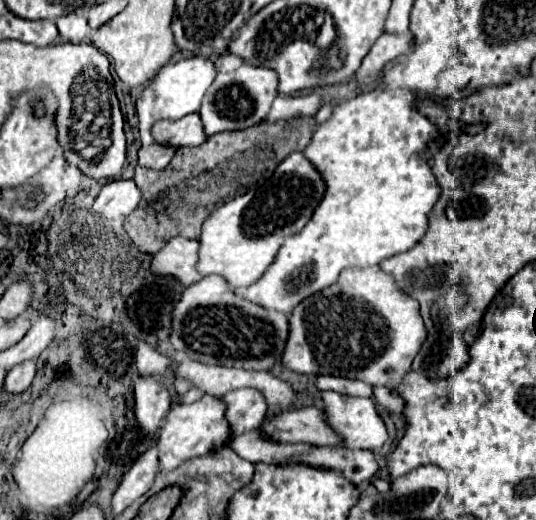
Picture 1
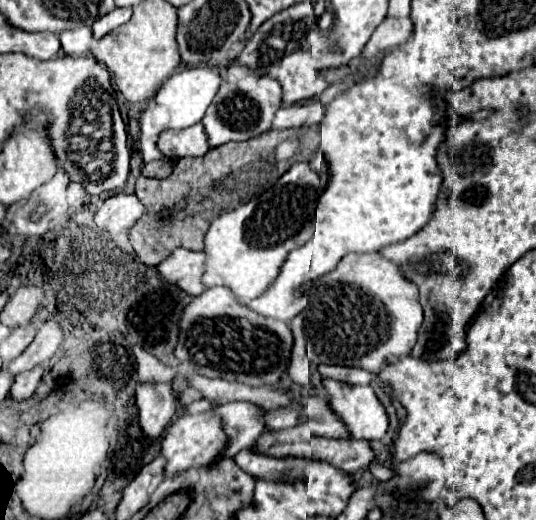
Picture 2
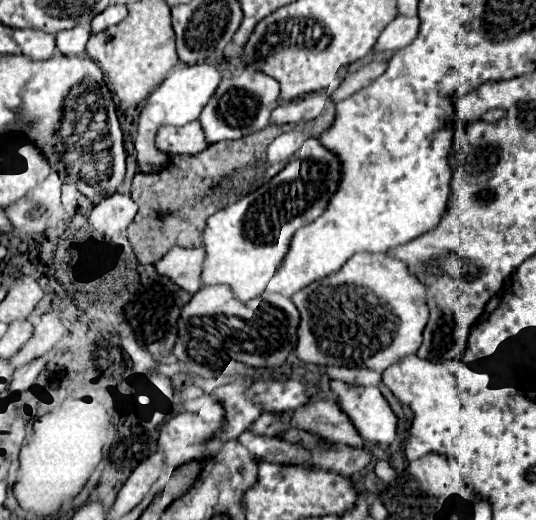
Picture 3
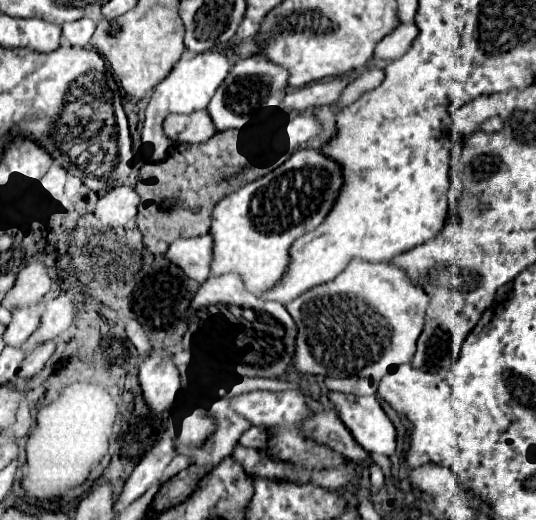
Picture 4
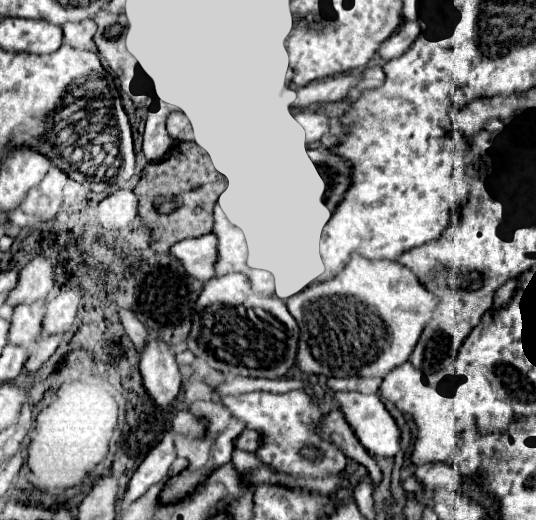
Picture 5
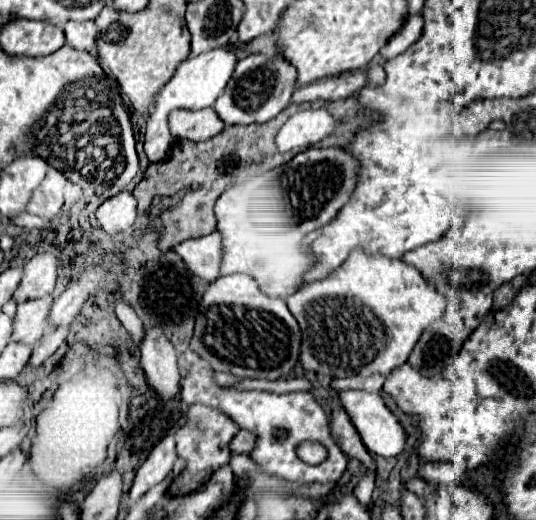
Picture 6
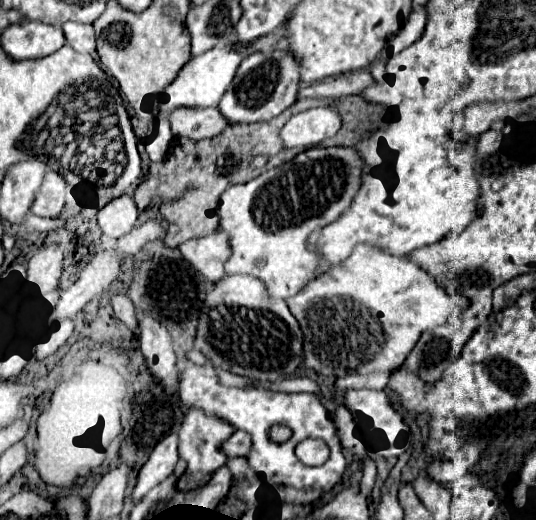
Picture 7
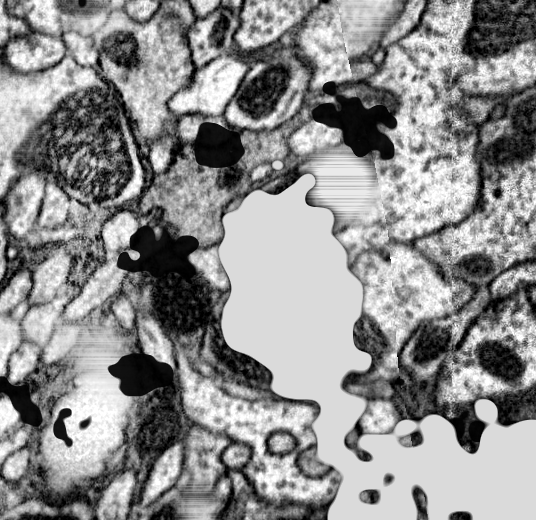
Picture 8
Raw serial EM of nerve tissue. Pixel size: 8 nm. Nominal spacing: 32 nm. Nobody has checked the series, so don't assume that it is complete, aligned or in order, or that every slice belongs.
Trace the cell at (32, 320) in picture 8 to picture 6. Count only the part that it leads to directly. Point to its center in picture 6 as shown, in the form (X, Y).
(31, 321)

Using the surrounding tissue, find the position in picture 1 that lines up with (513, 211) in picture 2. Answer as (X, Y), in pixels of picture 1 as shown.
(514, 223)

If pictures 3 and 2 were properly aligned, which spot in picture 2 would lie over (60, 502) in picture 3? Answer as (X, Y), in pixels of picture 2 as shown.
(66, 504)

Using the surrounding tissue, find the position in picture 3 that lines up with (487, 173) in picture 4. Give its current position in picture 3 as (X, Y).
(492, 163)

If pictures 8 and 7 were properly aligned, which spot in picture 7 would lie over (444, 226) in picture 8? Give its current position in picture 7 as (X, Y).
(446, 236)

